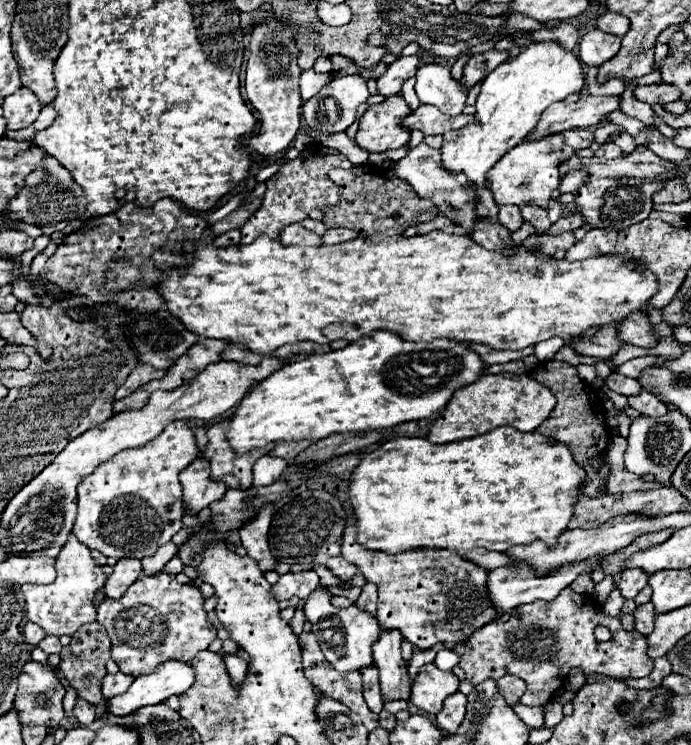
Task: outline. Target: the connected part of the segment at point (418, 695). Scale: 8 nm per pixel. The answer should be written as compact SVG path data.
M434 663L424 665L412 685L412 703L428 715L436 715L448 695L458 691L458 677L452 671L442 671Z

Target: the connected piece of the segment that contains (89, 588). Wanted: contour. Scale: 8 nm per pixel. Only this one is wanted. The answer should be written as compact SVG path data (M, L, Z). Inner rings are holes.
M68 533L68 541L60 549L60 555L56 557L56 573L58 577L50 585L24 585L20 587L24 595L24 615L28 621L40 625L48 635L74 635L76 629L80 629L84 623L90 623L96 619L96 607L92 605L94 591L104 587L106 575L100 571L100 567L92 561L90 549L80 543L74 533Z

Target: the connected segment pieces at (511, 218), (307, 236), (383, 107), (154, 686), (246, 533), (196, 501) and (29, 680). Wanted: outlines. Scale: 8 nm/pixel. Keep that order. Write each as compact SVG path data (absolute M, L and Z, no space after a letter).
M502 205L500 211L498 211L498 221L500 221L508 231L518 229L520 223L522 223L520 207L518 207L518 205Z
M300 223L284 227L280 233L280 241L284 245L298 245L298 247L320 247L322 245L322 237L304 229Z
M400 93L390 95L384 103L370 105L360 117L360 129L356 133L358 147L380 153L406 145L410 139L410 129L402 125L402 119L408 113L410 107Z
M164 661L156 671L134 679L130 689L108 701L108 711L128 715L144 705L156 705L172 695L182 695L194 683L194 669L184 661Z
M266 503L254 519L246 521L240 527L240 541L246 547L248 555L258 563L262 571L272 571L276 565L276 559L272 557L268 549L268 529L270 529L270 519L272 519L272 505Z
M196 457L182 473L180 483L184 487L184 503L192 513L200 513L212 501L218 501L226 493L226 485L210 477L210 467L204 457Z
M28 661L22 667L22 673L18 677L18 693L14 699L14 709L18 711L20 725L22 727L44 725L48 729L60 727L60 721L64 719L64 709L62 709L64 693L66 693L66 689L58 679L58 669L38 663L38 661Z

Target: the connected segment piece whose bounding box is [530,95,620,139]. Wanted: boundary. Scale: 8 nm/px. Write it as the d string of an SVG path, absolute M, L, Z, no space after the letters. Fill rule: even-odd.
M584 95L576 103L558 101L544 111L540 123L536 125L536 131L532 131L530 137L542 139L548 133L562 133L566 129L578 129L578 127L588 129L598 125L604 115L618 109L620 109L620 97L616 95L608 97Z

